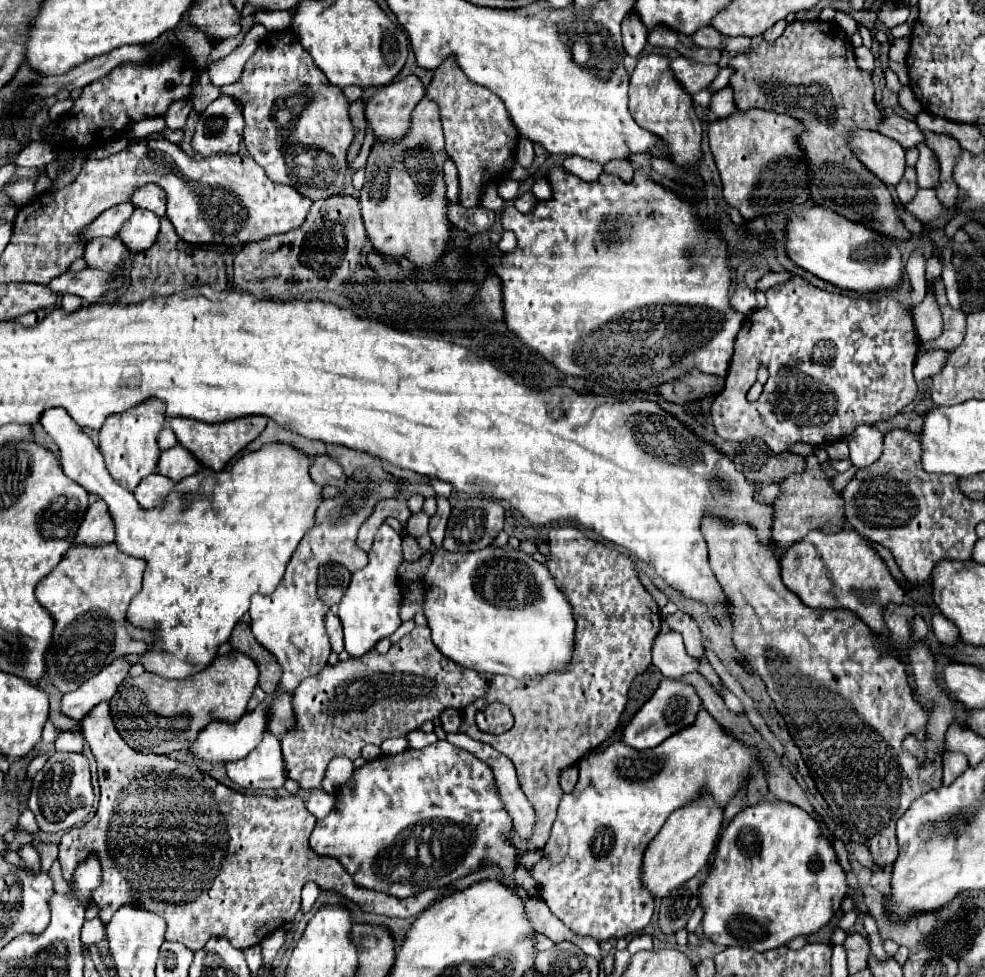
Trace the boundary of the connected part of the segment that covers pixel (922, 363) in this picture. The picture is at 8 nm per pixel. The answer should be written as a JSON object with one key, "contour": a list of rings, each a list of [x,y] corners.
{"contour":[[[931,351],[931,353],[923,353],[919,359],[917,359],[917,365],[913,369],[913,377],[917,383],[921,383],[925,377],[931,377],[935,375],[941,367],[943,367],[943,359],[945,359],[945,351]]]}

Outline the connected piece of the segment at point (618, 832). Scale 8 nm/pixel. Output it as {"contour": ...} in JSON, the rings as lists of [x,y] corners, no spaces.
{"contour":[[[703,709],[695,725],[671,735],[655,749],[635,751],[623,741],[617,741],[585,761],[589,761],[589,777],[581,775],[575,789],[563,795],[551,837],[543,847],[543,857],[533,865],[533,877],[539,883],[541,899],[571,931],[589,935],[595,941],[621,939],[629,933],[639,933],[653,915],[653,897],[651,891],[643,887],[639,873],[647,845],[667,817],[679,809],[679,805],[699,797],[701,791],[709,791],[719,805],[729,803],[745,783],[751,765],[755,765],[755,751],[725,735],[721,725]]]}

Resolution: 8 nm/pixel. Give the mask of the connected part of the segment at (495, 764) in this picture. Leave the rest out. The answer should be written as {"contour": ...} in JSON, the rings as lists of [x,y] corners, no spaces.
{"contour":[[[453,733],[451,743],[477,755],[477,759],[481,759],[483,763],[487,763],[491,767],[497,793],[501,797],[503,809],[513,819],[515,831],[519,831],[519,835],[529,835],[531,827],[535,825],[535,811],[531,811],[531,805],[527,803],[527,797],[523,795],[523,791],[519,787],[513,763],[499,751],[495,751],[495,749],[487,747],[485,743],[479,743],[463,733]]]}

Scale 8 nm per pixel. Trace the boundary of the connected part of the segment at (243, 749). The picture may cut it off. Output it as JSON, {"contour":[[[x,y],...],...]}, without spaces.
{"contour":[[[267,695],[267,699],[253,711],[253,713],[245,713],[241,717],[241,721],[229,725],[229,723],[211,723],[203,729],[203,733],[199,733],[199,739],[193,743],[191,753],[207,763],[229,763],[235,759],[243,759],[249,751],[253,751],[259,743],[259,739],[263,739],[263,733],[267,731],[267,715],[265,709],[271,705],[271,699],[275,695]]]}

